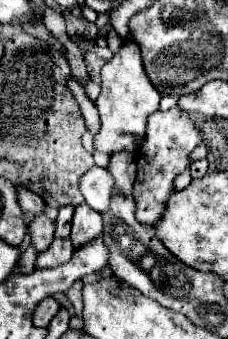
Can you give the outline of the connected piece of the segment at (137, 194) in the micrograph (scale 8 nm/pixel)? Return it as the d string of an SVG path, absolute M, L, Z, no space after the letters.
M171 107L167 111L155 111L147 121L145 141L139 149L139 173L137 183L133 185L133 197L137 203L137 219L145 225L157 225L167 207L167 199L175 193L173 179L189 167L191 151L203 141L201 129L189 117L189 113L179 107Z

